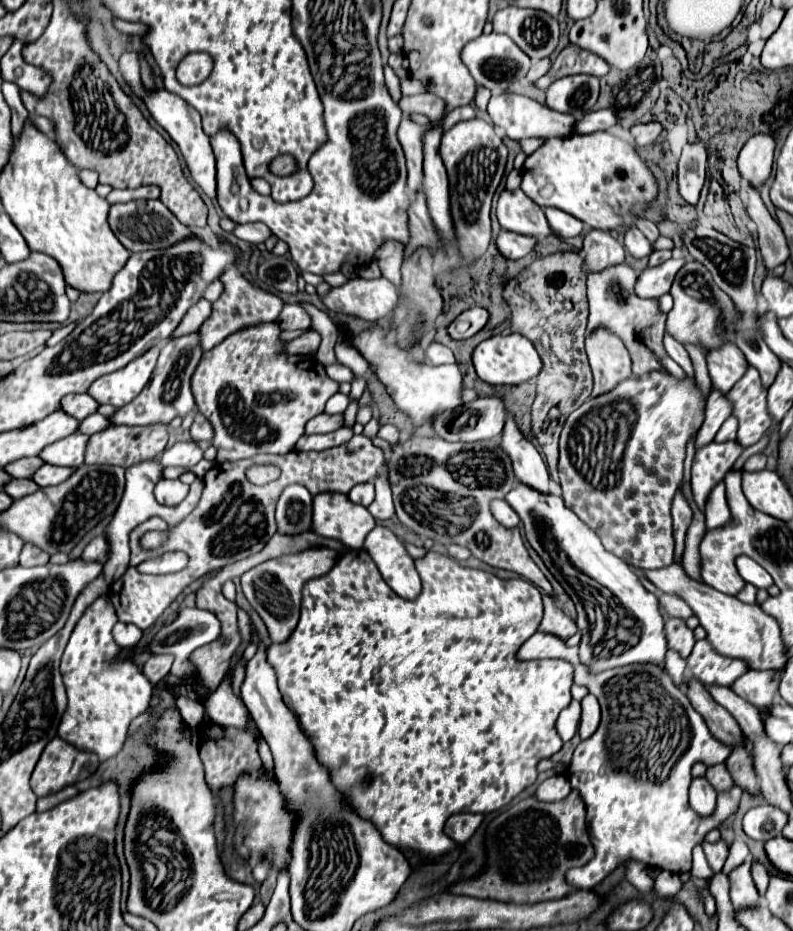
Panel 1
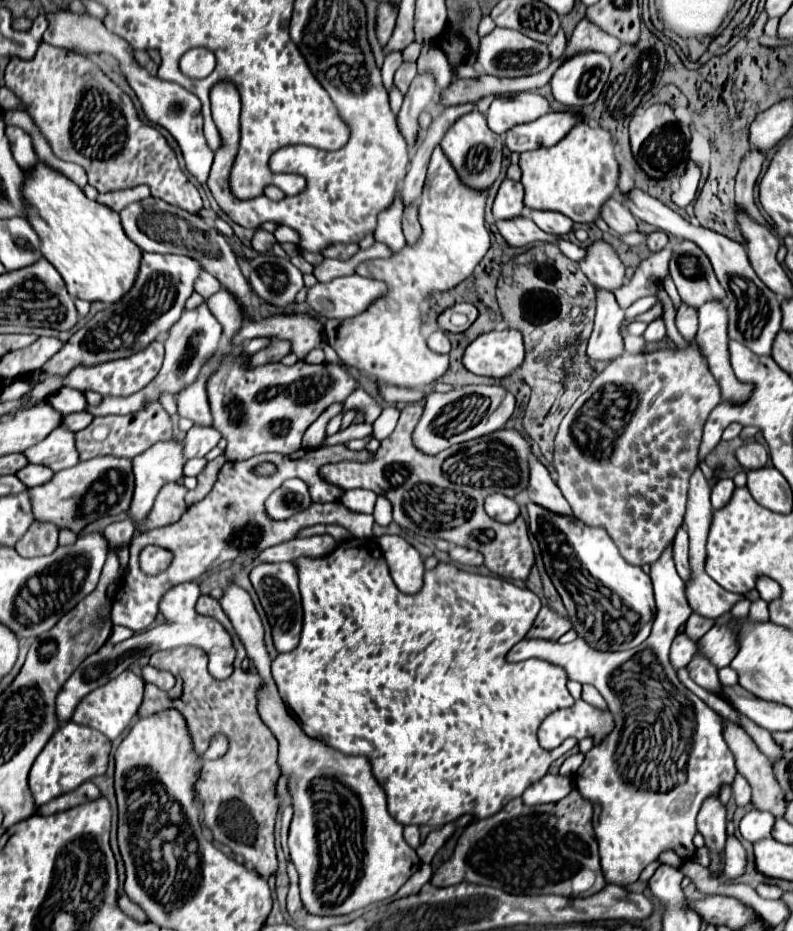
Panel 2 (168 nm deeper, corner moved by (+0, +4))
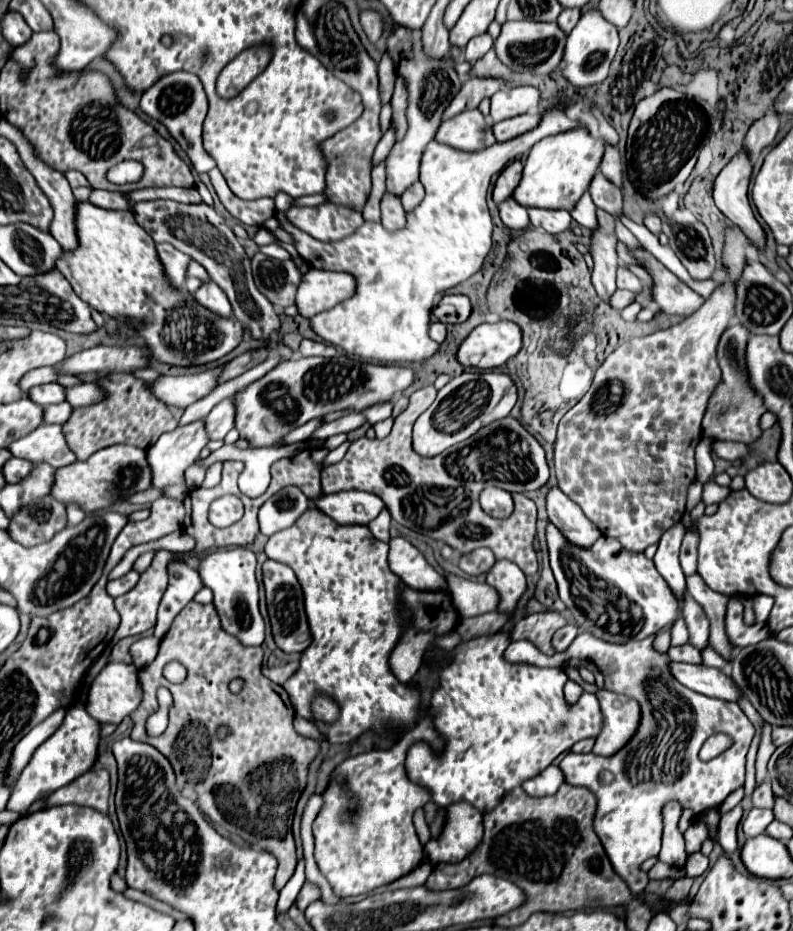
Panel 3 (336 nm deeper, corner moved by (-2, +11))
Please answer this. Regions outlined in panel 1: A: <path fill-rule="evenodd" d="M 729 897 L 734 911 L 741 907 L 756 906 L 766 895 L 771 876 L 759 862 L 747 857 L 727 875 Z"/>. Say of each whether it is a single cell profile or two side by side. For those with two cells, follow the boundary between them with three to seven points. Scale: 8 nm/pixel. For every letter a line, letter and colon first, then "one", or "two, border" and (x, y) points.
A: two, border (753, 860), (750, 865), (750, 874), (753, 884), (757, 889), (757, 894), (762, 899)

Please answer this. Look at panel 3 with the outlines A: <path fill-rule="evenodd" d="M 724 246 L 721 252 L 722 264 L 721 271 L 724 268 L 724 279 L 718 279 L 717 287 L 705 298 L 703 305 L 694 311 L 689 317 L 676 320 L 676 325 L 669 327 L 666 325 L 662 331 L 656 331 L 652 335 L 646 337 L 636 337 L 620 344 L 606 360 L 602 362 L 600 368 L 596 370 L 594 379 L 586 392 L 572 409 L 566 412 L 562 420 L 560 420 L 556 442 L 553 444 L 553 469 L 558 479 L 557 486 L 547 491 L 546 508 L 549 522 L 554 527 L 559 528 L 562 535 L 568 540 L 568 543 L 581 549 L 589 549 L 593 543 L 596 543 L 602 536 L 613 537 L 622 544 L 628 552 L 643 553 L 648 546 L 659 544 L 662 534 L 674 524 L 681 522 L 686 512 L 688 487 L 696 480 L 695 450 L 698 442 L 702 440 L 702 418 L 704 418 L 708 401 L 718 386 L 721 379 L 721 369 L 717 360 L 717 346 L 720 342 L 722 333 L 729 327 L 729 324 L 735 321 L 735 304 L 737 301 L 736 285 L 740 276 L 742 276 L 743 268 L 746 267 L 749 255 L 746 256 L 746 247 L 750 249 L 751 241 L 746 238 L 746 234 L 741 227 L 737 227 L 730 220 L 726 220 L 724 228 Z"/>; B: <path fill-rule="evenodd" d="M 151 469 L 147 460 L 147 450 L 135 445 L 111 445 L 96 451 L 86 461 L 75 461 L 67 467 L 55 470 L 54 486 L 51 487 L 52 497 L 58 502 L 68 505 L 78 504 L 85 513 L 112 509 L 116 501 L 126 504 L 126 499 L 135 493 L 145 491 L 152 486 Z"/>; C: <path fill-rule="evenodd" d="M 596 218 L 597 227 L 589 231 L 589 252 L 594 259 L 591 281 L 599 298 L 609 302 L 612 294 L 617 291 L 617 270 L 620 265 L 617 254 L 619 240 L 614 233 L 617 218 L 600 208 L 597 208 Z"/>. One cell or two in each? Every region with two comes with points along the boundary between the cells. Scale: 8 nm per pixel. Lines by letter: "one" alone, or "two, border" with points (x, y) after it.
A: two, border (556, 486), (579, 507), (583, 514), (603, 535)
B: one
C: one

